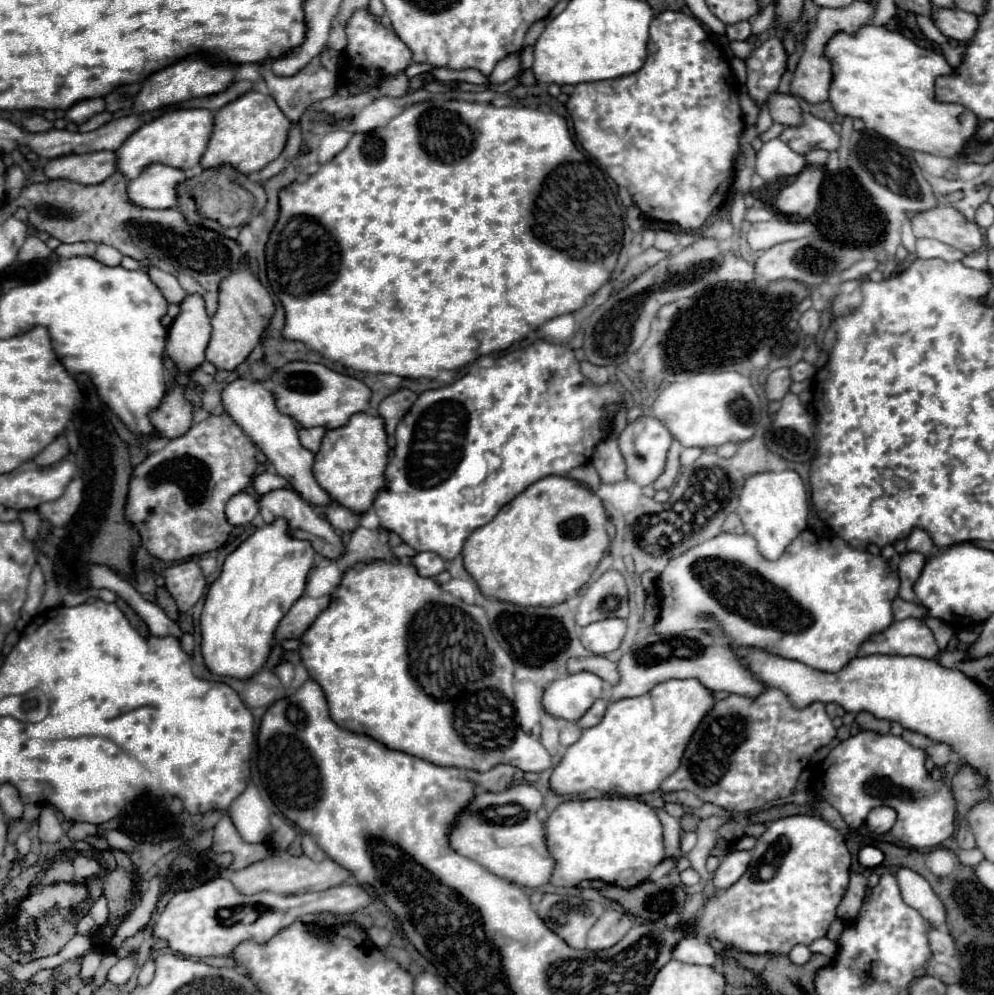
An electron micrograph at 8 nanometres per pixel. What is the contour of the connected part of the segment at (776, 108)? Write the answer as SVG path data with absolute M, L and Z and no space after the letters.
M773 93L769 99L769 111L771 111L771 117L775 123L781 123L781 125L787 125L787 127L795 127L795 125L801 125L803 121L803 109L799 105L799 99L793 97L793 95L779 95L779 93Z

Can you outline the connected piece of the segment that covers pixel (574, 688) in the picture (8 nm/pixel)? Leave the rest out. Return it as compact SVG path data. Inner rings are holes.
M575 673L549 683L543 691L543 707L549 715L577 721L601 697L603 679L593 673Z

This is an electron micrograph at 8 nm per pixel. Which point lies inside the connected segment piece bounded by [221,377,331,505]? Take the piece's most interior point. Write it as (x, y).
(251, 406)

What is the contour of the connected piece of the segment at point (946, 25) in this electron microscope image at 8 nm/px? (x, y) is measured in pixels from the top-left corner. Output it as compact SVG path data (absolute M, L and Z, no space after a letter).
M935 7L931 11L931 21L945 37L961 43L967 43L973 37L973 31L977 31L977 17L973 13L965 13L957 9Z

